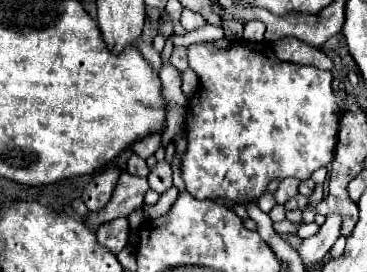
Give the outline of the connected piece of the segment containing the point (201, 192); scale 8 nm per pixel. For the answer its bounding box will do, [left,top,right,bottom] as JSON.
[181,42,341,204]

